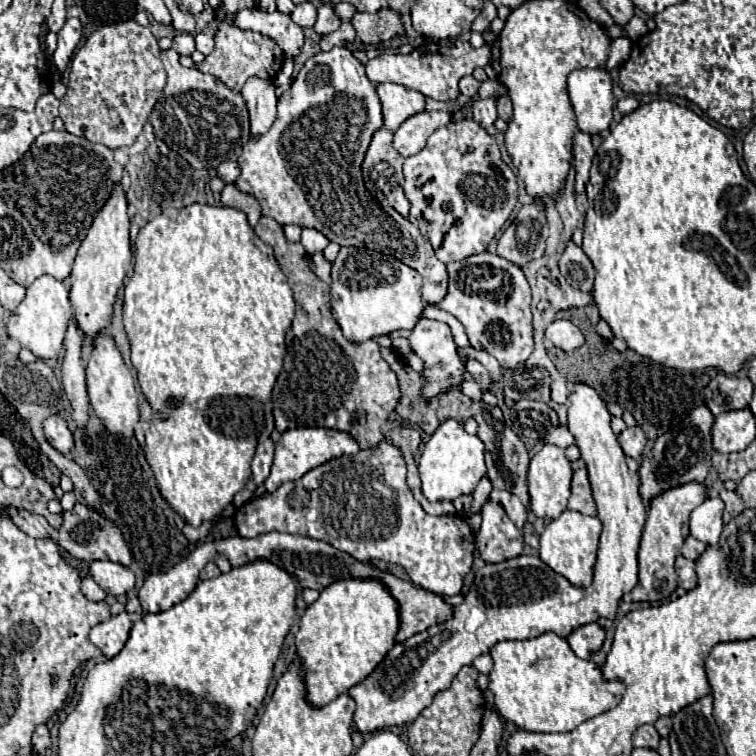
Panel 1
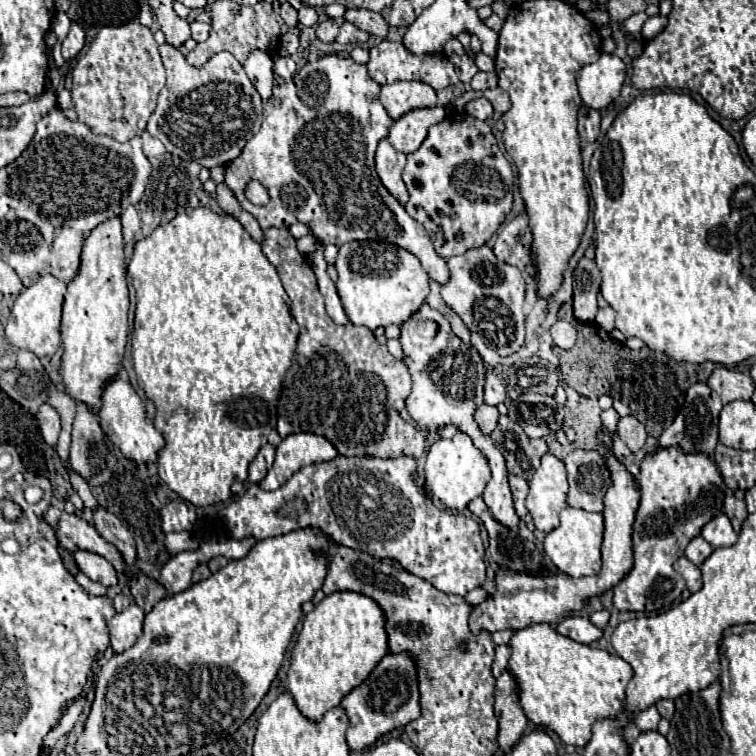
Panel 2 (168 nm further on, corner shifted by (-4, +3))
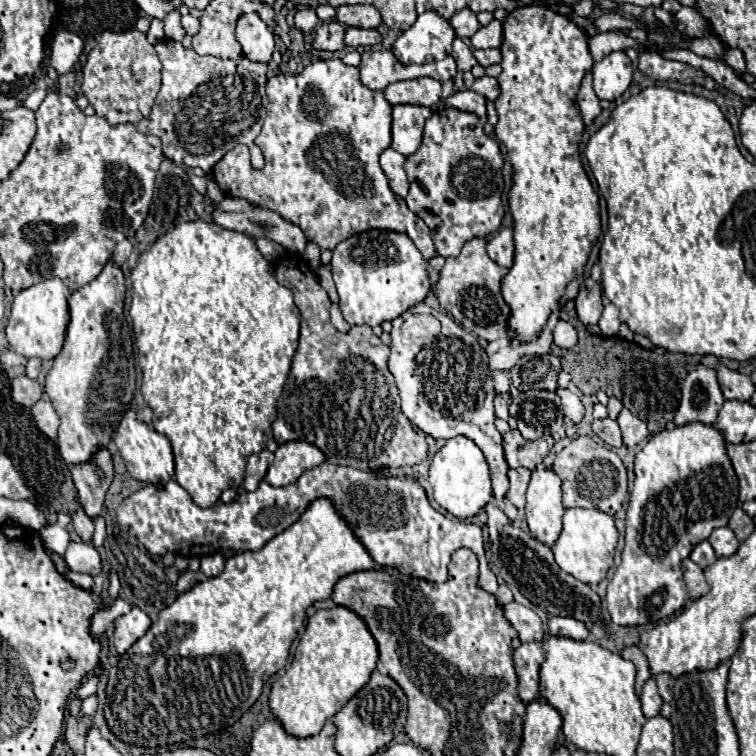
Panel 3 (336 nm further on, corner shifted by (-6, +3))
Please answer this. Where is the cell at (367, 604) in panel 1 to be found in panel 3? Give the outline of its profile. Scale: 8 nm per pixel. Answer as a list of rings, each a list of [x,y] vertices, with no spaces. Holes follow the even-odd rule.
[[[346,606],[318,610],[308,618],[290,668],[272,684],[270,710],[294,736],[314,736],[368,680],[378,662],[378,644],[364,618]]]

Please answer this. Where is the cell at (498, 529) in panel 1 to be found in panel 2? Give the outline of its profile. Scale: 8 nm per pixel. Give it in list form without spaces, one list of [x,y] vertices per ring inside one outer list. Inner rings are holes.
[[[422,304],[418,312],[410,316],[400,326],[400,344],[404,352],[404,364],[410,372],[412,378],[412,390],[410,396],[406,398],[406,410],[416,422],[418,430],[422,432],[440,432],[444,426],[456,426],[460,432],[468,434],[474,442],[476,448],[482,450],[486,456],[490,468],[492,468],[492,478],[484,490],[484,502],[488,504],[492,516],[508,526],[510,530],[518,530],[518,516],[512,504],[512,494],[508,488],[508,472],[504,468],[504,456],[494,448],[494,440],[484,434],[476,420],[474,412],[476,408],[484,402],[484,378],[486,378],[486,368],[476,352],[474,358],[474,348],[466,346],[450,328],[450,322],[436,310],[432,310],[428,304]]]

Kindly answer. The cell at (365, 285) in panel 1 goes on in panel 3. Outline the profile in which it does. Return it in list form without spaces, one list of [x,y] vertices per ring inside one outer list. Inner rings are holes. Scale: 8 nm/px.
[[[368,230],[340,242],[332,252],[330,268],[340,296],[338,306],[346,322],[350,326],[368,324],[374,328],[422,302],[430,292],[426,266],[428,262],[406,234]]]

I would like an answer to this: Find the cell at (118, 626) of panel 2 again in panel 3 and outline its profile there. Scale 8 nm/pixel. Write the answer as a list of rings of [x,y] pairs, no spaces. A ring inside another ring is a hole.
[[[132,606],[132,610],[120,618],[114,620],[114,646],[118,654],[124,654],[138,638],[146,634],[150,628],[150,618],[138,608]]]

